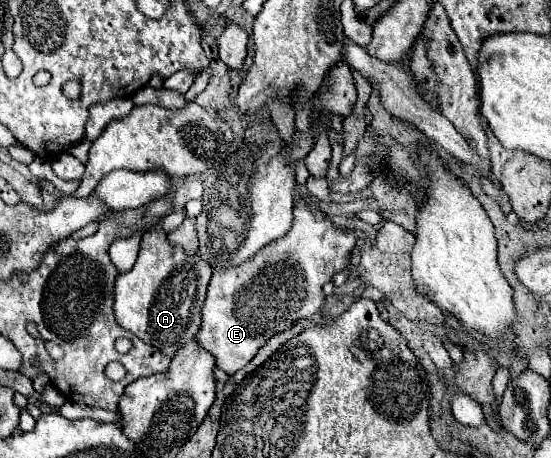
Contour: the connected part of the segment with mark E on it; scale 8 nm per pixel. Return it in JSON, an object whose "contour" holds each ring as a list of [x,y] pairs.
{"contour":[[[296,201],[294,225],[282,239],[266,245],[266,249],[234,269],[214,271],[196,341],[216,359],[218,369],[228,375],[236,373],[272,335],[320,311],[324,303],[322,285],[348,267],[354,245],[356,237],[338,231],[316,205],[308,207],[304,201]]]}

